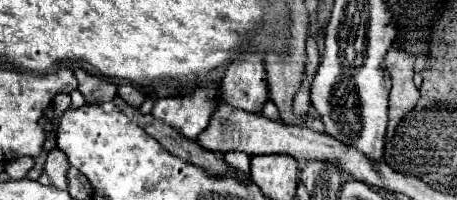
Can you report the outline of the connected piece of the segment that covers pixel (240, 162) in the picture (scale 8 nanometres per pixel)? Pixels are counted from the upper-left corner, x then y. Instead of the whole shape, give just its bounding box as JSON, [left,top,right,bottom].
[223,152,249,172]

